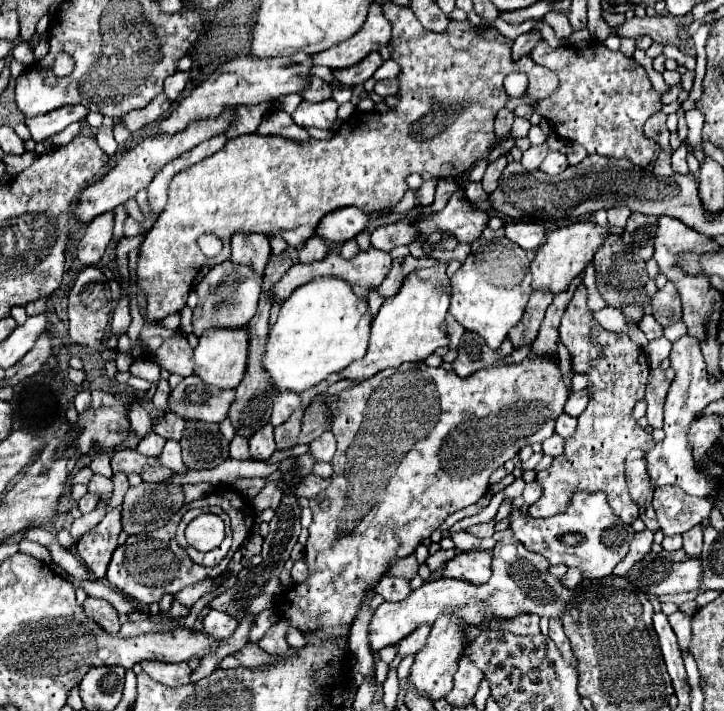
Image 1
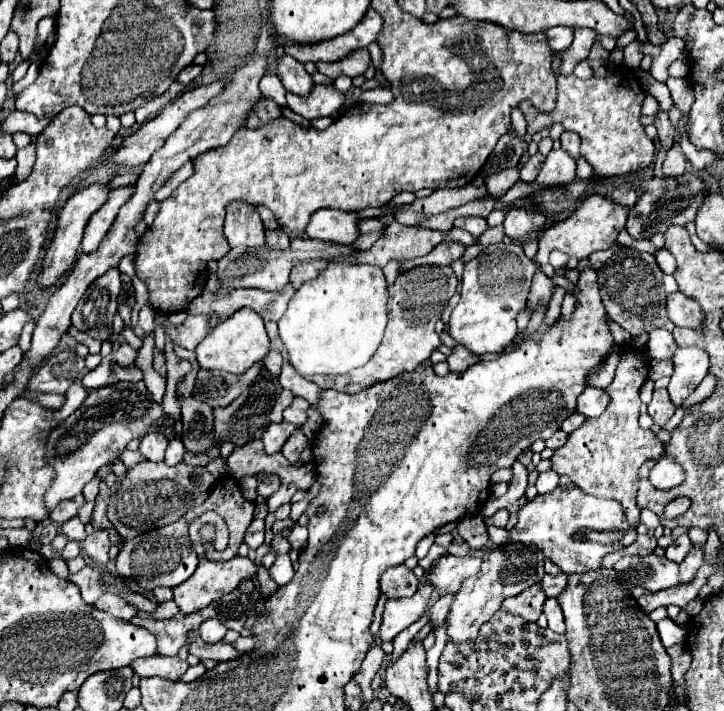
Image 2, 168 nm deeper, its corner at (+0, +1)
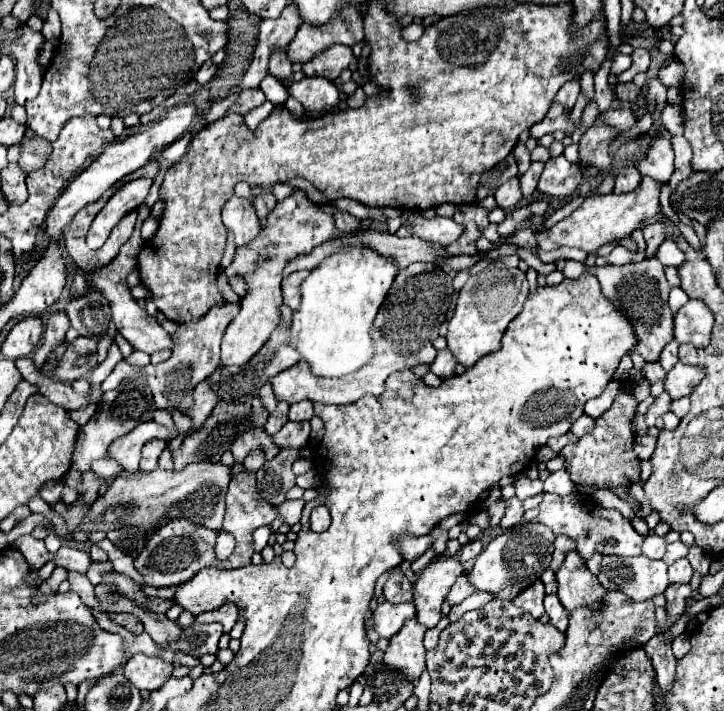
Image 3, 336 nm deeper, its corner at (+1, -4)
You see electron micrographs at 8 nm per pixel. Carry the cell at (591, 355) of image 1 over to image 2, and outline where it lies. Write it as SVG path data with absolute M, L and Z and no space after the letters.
M624 350L620 354L620 364L612 384L606 388L610 394L610 404L598 418L588 418L578 430L574 430L566 444L558 448L552 456L552 470L566 474L580 490L592 496L618 500L624 508L628 522L636 528L640 524L640 508L636 504L638 492L638 468L648 458L658 458L664 452L664 444L656 440L652 430L644 430L638 424L640 408L640 386L648 378L648 362L638 360L634 350Z

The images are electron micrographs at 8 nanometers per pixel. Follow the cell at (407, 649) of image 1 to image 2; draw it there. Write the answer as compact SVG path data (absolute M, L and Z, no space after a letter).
M446 594L446 596L440 596L438 602L432 606L432 610L430 610L430 622L434 624L434 628L446 620L452 602L454 602L454 594Z

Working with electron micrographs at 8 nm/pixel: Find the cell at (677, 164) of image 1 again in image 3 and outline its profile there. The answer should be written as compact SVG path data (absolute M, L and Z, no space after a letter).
M665 137L655 139L651 143L651 147L645 151L645 155L635 165L641 171L641 175L647 175L647 177L653 177L655 181L667 183L675 171L671 141Z

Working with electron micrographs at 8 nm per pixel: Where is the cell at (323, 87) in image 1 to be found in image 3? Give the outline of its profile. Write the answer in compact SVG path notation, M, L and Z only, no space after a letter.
M277 49L277 51L273 51L273 57L271 57L271 61L269 61L269 73L271 73L275 79L287 83L287 79L293 75L291 65L293 65L293 63L289 61L287 53Z

